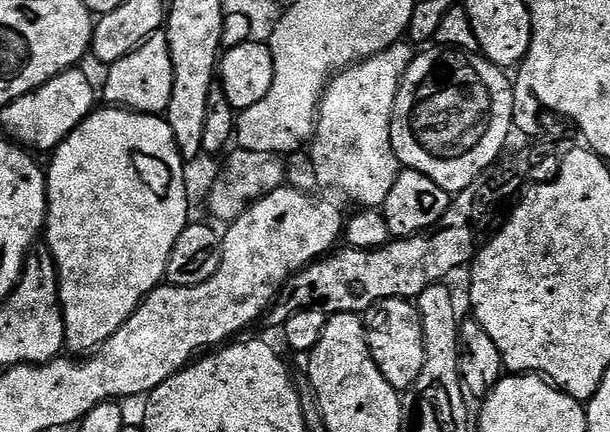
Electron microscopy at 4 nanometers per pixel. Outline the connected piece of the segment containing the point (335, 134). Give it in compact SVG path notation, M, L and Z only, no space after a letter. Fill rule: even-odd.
M400 41L373 57L345 68L328 83L323 92L323 100L319 103L315 133L309 144L313 173L317 173L320 188L328 187L331 191L340 191L345 198L359 203L355 205L363 209L382 208L385 197L389 197L393 190L393 181L397 181L401 170L399 158L395 156L391 144L391 118L399 86L403 84L405 73L416 54L416 48L410 42Z

